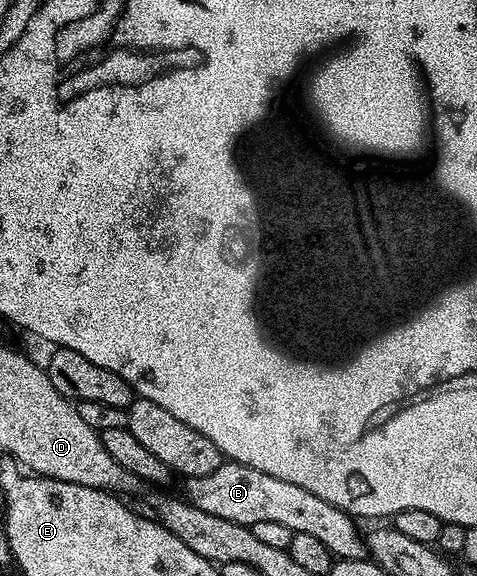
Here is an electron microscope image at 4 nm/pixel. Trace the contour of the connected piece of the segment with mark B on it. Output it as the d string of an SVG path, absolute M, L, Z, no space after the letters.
M225 462L214 470L214 474L206 474L202 478L190 476L183 484L183 495L189 504L204 510L206 514L249 526L254 522L279 522L281 526L290 526L293 533L305 532L319 538L333 557L342 560L365 559L366 540L356 529L357 521L340 508L330 506L330 502L318 498L318 494L310 494L310 490L294 486L294 482L282 482L282 478L262 474L262 470L254 470L245 464Z

